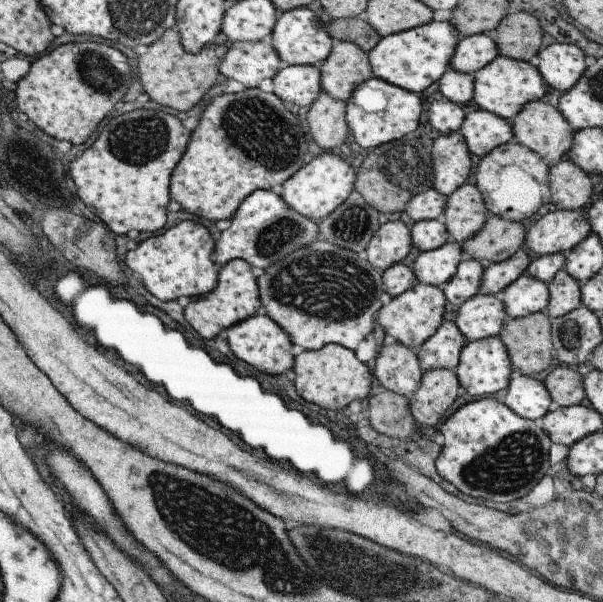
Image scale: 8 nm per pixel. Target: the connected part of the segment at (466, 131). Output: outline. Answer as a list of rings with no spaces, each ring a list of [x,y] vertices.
[[[485,110],[467,113],[459,132],[475,160],[489,155],[500,145],[514,141],[511,121]]]

